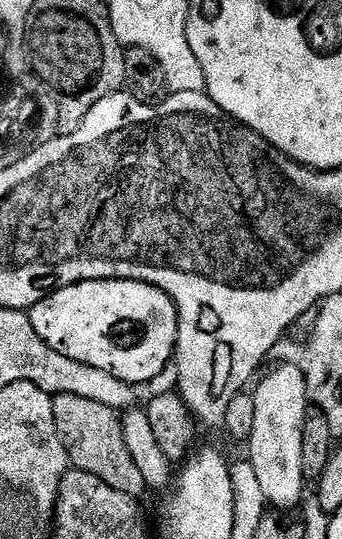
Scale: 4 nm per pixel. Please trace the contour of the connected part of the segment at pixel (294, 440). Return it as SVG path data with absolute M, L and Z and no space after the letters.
M281 364L254 387L253 430L247 441L247 461L253 467L261 492L270 507L287 508L299 498L291 480L301 458L301 436L309 414L309 399L304 376L296 366Z

